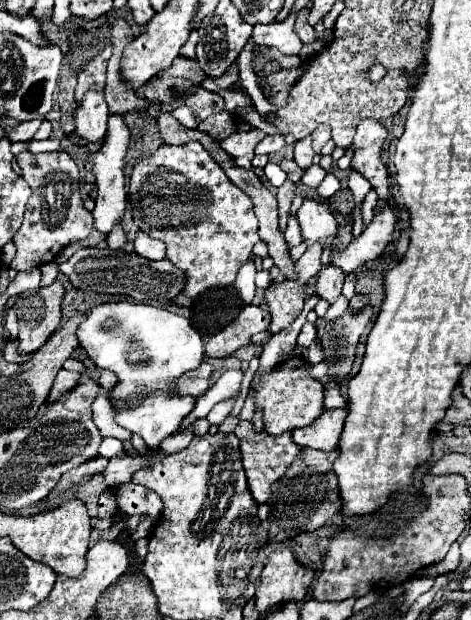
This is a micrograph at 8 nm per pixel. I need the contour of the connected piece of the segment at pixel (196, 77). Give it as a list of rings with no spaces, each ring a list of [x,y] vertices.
[[[178,56],[168,70],[156,74],[142,88],[138,88],[136,96],[156,102],[170,102],[176,90],[188,90],[194,84],[200,84],[204,78],[206,74],[200,70],[196,60]]]

